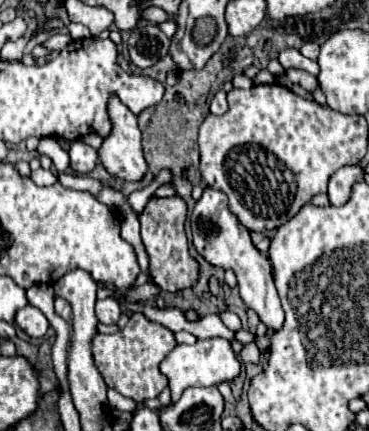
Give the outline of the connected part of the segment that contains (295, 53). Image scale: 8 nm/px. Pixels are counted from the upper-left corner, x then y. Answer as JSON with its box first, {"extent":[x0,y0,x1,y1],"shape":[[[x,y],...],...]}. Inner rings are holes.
{"extent":[278,49,318,75],"shape":[[[286,49],[278,55],[278,61],[282,63],[284,69],[302,69],[302,71],[308,71],[310,75],[318,75],[318,63],[312,61],[312,59],[306,59],[298,49]]]}

